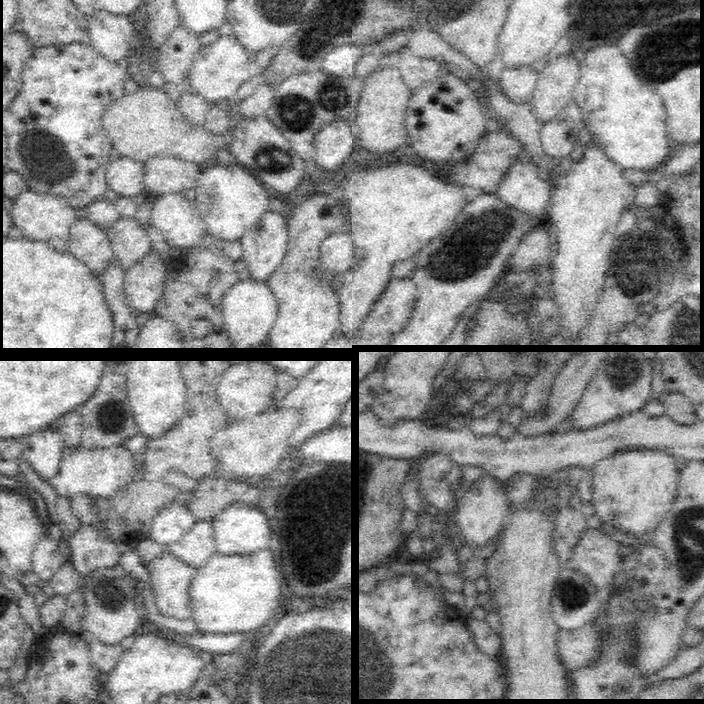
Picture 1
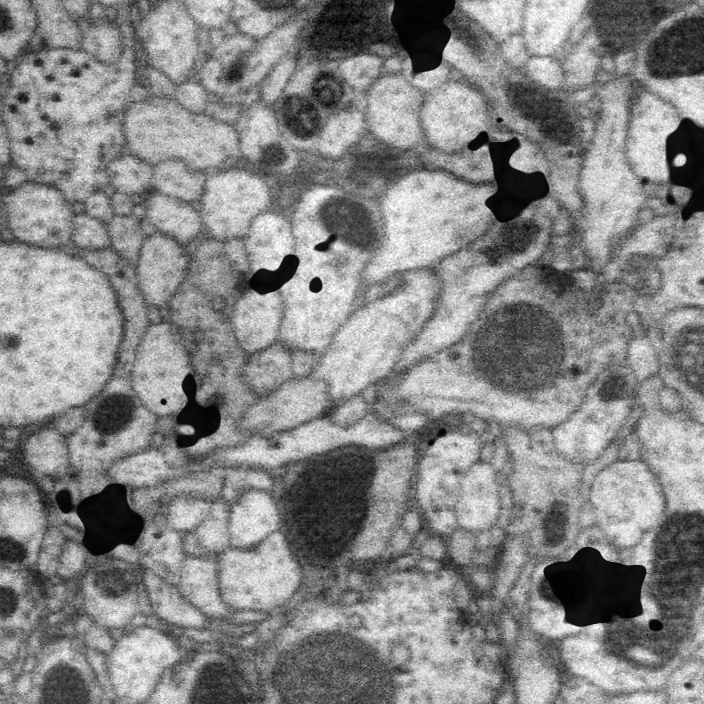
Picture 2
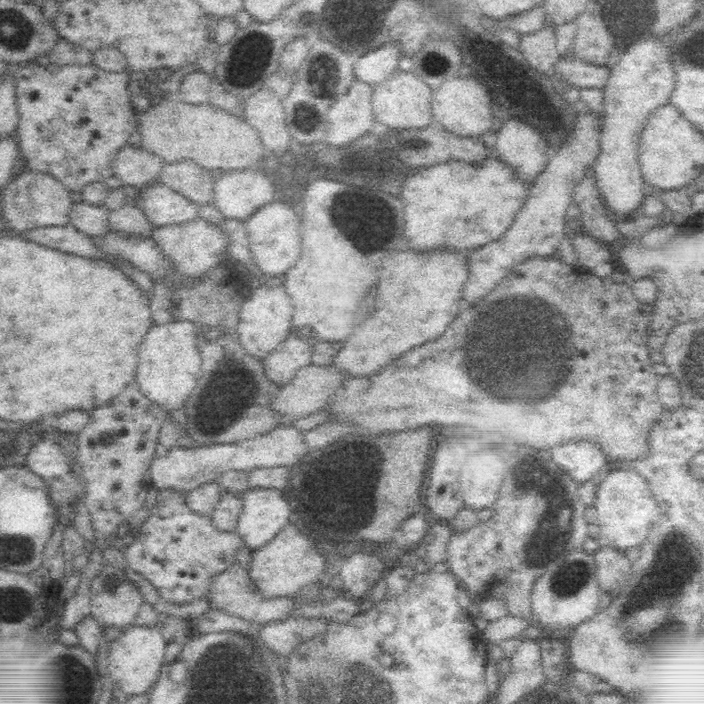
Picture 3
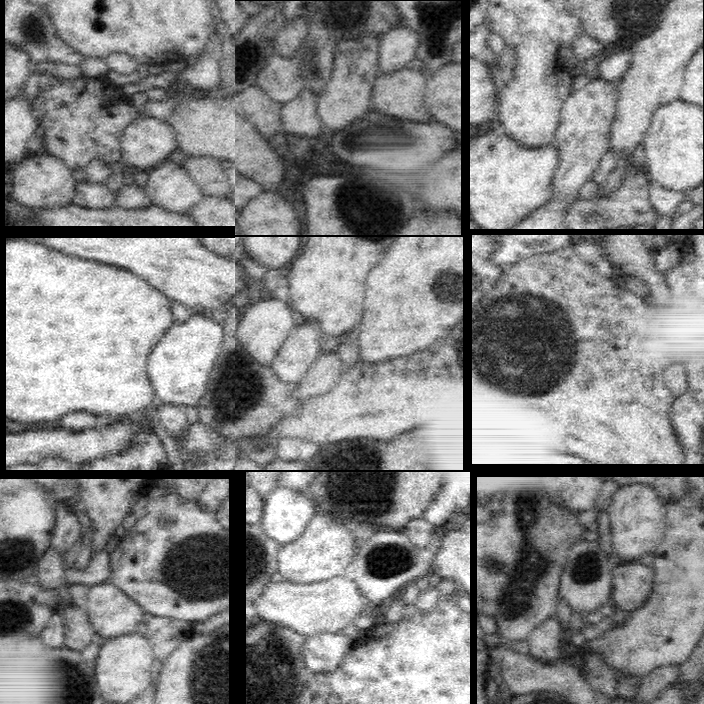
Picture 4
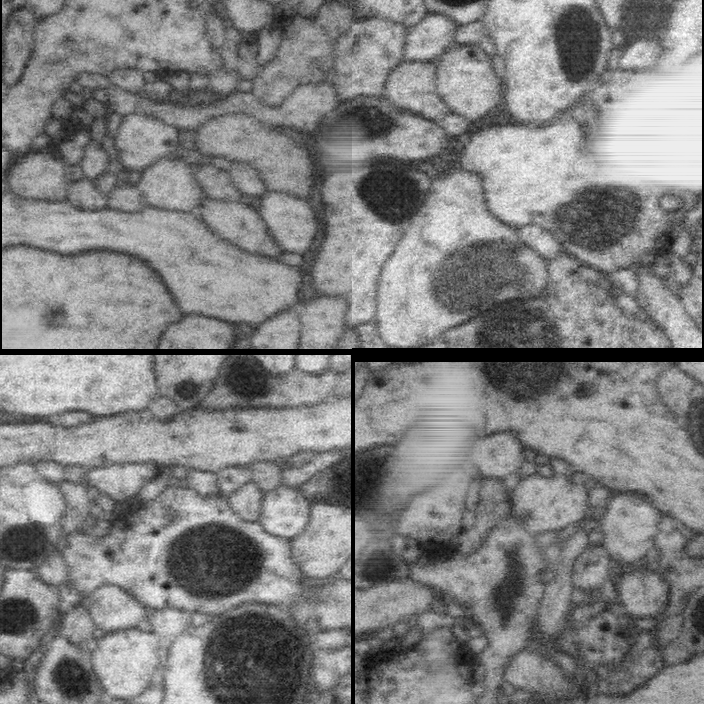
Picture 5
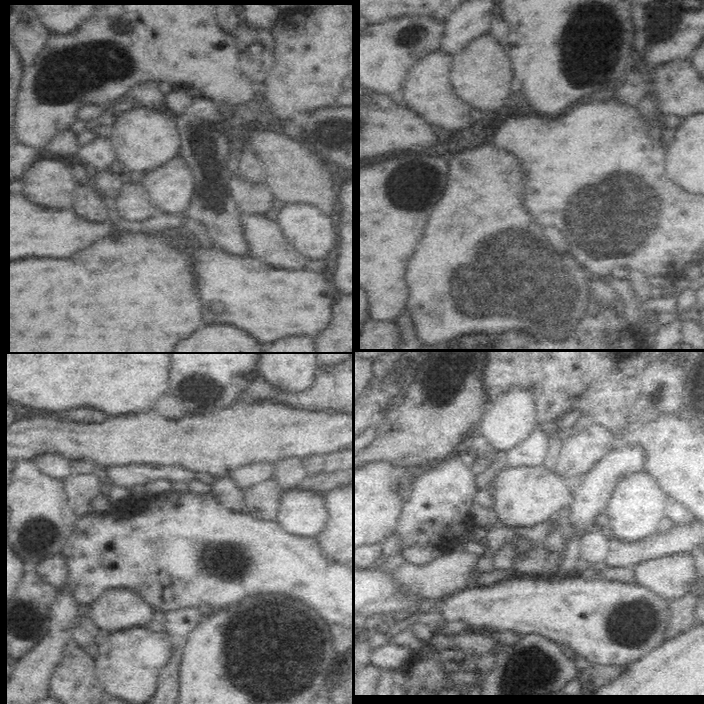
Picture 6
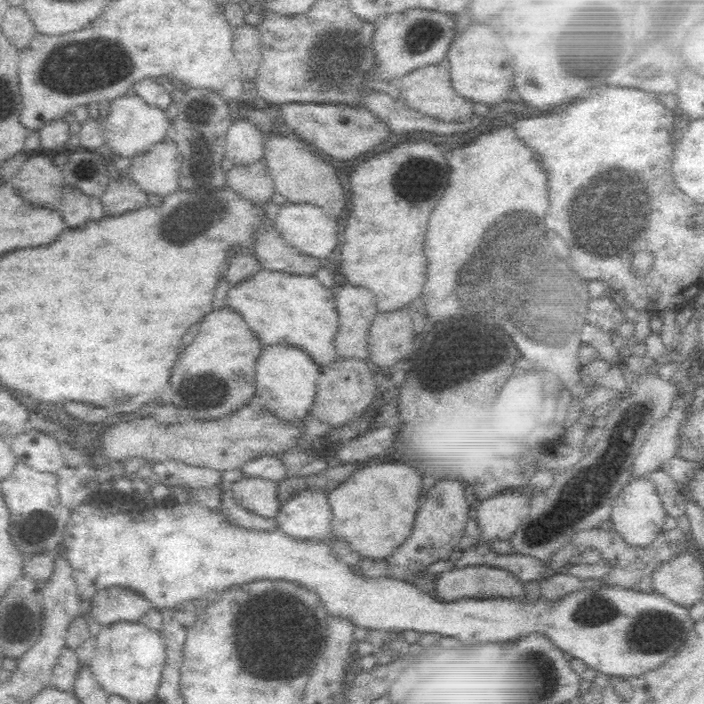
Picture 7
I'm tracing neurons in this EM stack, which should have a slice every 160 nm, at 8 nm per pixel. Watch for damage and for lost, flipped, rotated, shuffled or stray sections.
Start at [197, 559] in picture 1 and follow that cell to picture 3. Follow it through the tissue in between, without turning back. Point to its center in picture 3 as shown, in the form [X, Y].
[230, 504]

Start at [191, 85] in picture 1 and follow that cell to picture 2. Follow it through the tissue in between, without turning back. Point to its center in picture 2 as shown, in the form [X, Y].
[236, 65]

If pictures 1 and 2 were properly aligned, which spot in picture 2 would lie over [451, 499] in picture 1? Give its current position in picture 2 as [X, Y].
[445, 504]

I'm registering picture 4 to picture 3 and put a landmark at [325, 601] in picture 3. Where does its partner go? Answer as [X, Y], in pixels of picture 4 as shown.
[336, 603]

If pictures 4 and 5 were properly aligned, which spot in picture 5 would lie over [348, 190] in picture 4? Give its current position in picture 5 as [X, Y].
[354, 185]

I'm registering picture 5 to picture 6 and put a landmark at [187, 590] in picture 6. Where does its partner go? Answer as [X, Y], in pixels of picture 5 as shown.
[179, 591]

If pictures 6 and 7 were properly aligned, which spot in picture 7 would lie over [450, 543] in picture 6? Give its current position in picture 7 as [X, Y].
[447, 552]

